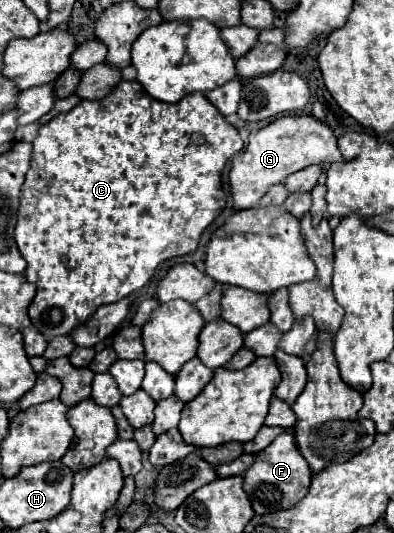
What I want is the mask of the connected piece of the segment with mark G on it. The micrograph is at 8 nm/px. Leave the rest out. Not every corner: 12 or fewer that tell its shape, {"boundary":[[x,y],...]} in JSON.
{"boundary":[[281,116],[251,132],[229,172],[253,208],[311,164],[343,162],[327,122]]}

